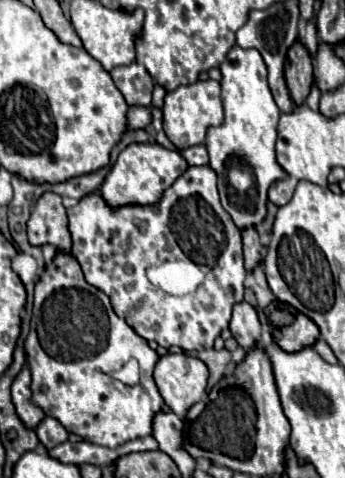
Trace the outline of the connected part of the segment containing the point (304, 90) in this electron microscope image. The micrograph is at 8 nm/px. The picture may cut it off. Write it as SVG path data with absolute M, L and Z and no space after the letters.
M296 41L286 57L286 85L290 91L290 99L294 105L302 105L310 93L310 87L314 83L314 67L312 57L306 51L306 47Z

